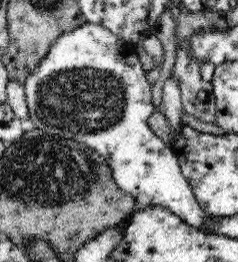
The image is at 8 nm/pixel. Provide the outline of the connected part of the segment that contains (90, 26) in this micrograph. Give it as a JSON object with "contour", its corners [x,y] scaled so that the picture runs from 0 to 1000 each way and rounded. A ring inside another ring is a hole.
{"contour":[[[378,84],[248,141],[210,176],[202,206],[160,237],[160,256],[122,275],[97,321],[126,458],[181,504],[315,534],[399,573],[466,634],[496,718],[571,760],[563,805],[622,782],[689,786],[782,855],[866,878],[874,821],[832,779],[798,687],[765,664],[735,580],[622,485],[622,454],[651,405],[618,282],[567,198],[571,172],[508,153],[437,99]]]}

